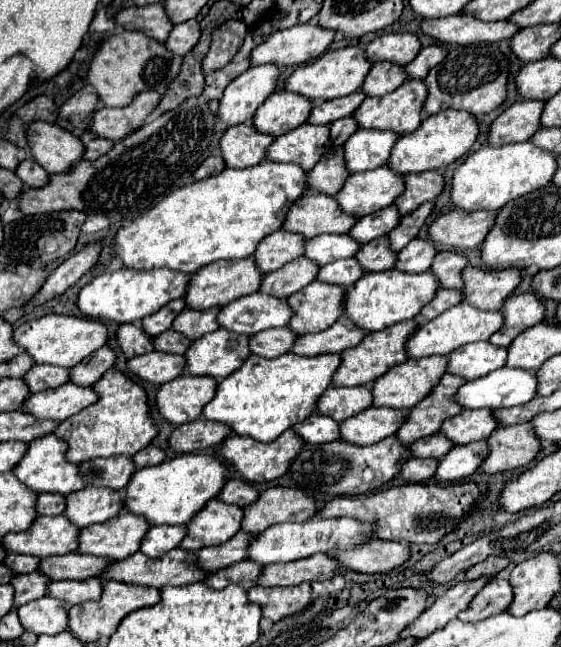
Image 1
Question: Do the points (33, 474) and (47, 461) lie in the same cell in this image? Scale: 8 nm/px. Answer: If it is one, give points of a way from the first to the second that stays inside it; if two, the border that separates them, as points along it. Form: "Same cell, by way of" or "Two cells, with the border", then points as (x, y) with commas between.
Same cell, by way of (38, 480)

